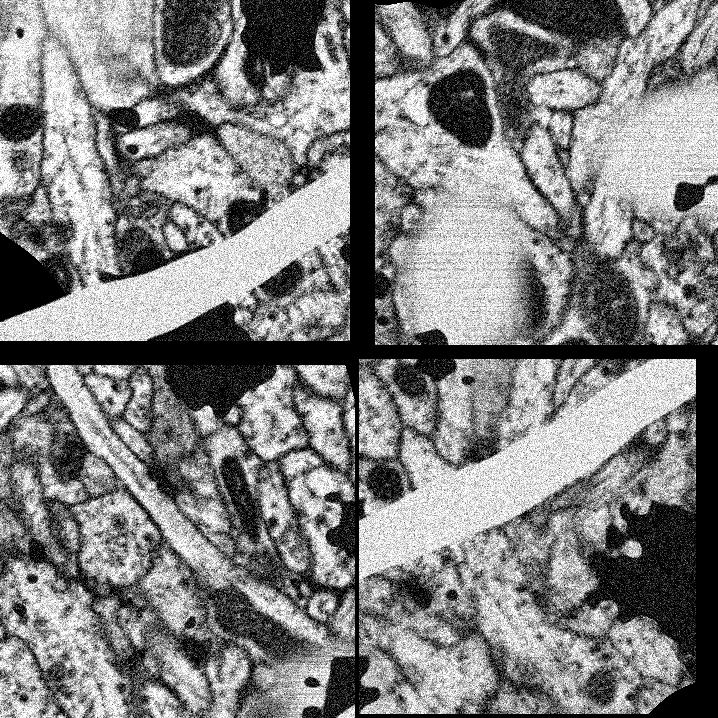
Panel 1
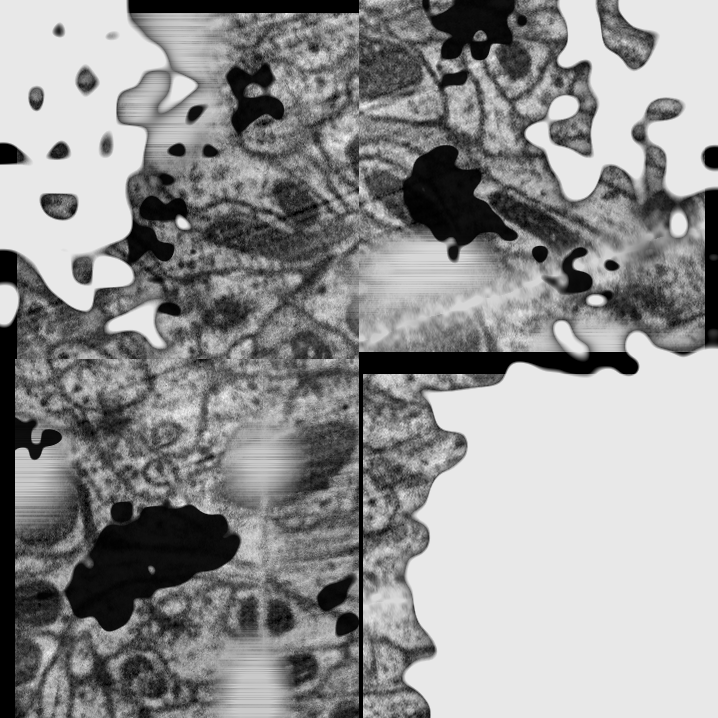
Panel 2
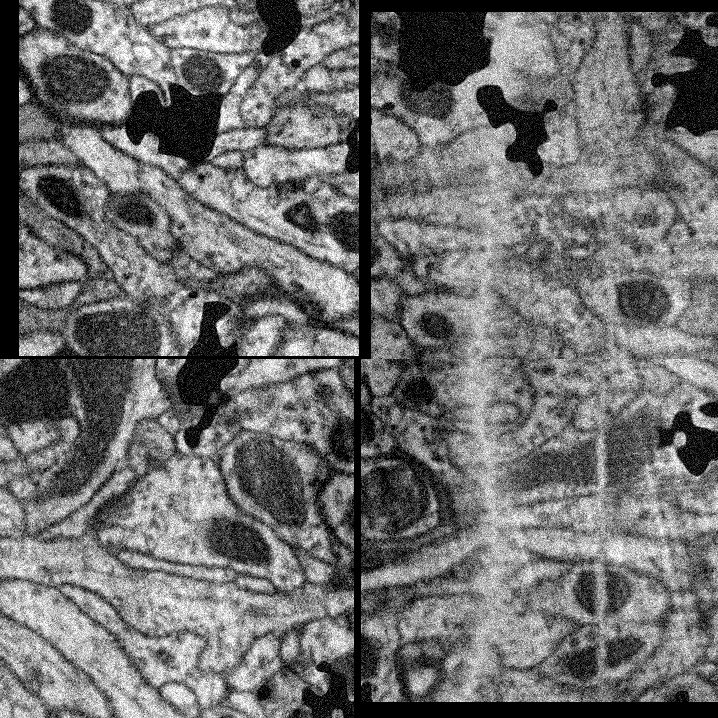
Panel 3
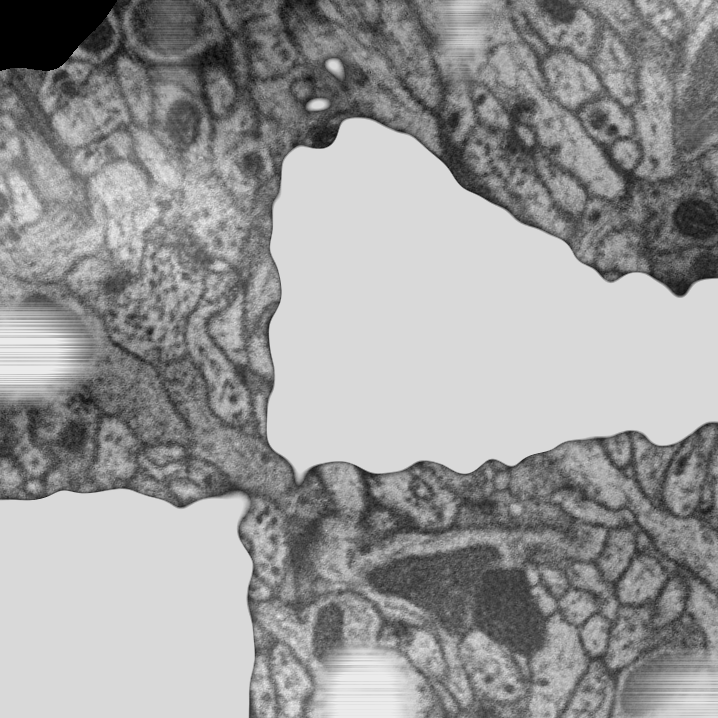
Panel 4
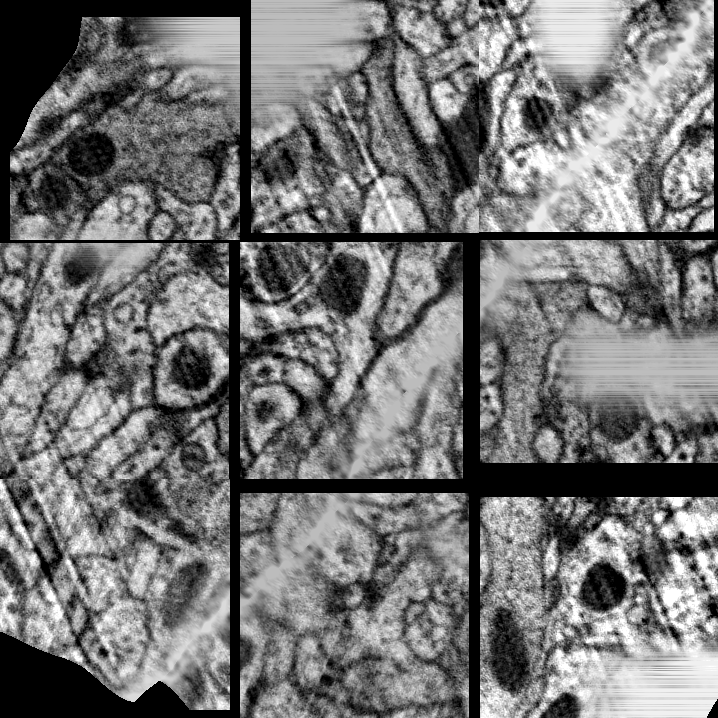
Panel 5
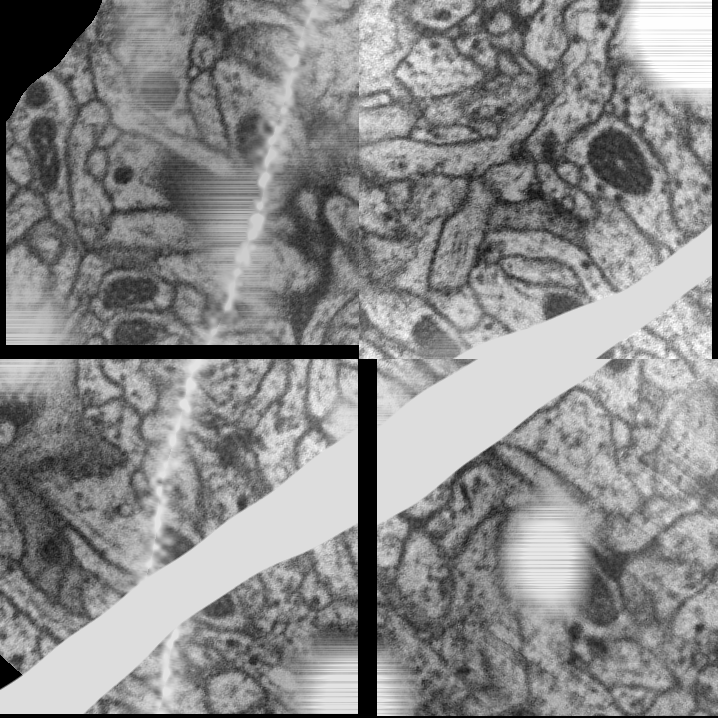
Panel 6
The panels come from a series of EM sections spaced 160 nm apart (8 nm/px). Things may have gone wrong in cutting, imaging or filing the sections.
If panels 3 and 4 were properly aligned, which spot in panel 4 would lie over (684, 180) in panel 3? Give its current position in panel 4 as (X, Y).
(57, 163)

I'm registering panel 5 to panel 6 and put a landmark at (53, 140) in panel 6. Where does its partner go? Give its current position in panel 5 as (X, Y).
(475, 30)

